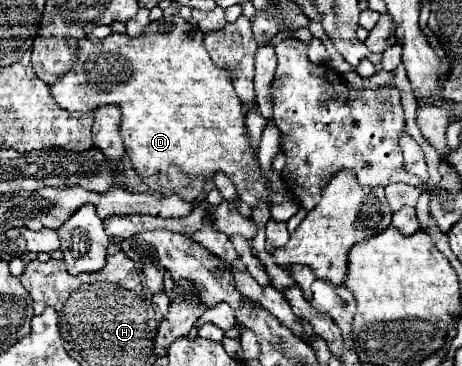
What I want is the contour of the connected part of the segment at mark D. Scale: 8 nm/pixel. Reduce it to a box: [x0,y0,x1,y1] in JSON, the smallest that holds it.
[51,19,271,207]

